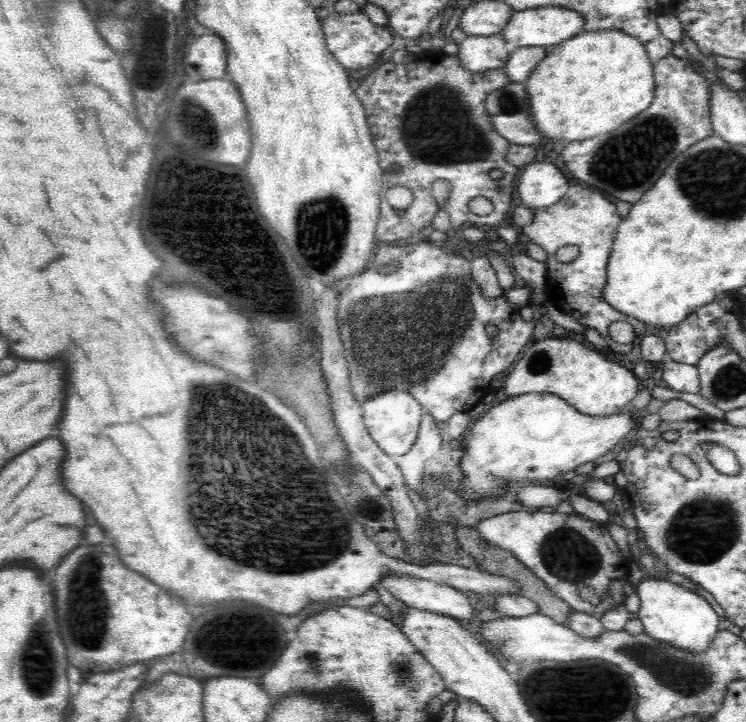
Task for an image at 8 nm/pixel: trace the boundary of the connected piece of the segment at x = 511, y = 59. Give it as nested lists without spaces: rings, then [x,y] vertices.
[[[523,46],[510,52],[504,71],[511,81],[525,82],[538,62],[548,54],[547,46]]]

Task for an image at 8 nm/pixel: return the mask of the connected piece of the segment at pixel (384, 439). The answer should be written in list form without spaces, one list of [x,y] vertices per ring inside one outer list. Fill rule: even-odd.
[[[398,389],[384,391],[363,402],[363,423],[369,437],[386,453],[395,459],[406,454],[416,442],[422,422],[422,405],[408,391]]]

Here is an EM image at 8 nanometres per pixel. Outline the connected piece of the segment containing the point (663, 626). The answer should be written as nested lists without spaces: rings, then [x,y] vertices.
[[[648,578],[642,579],[635,586],[635,590],[641,600],[640,610],[637,613],[638,618],[644,625],[644,632],[658,640],[668,642],[692,653],[701,653],[709,647],[712,639],[719,631],[720,616],[714,611],[714,608],[708,603],[708,600],[704,600],[696,591],[693,592],[690,589],[685,589],[665,579]]]

